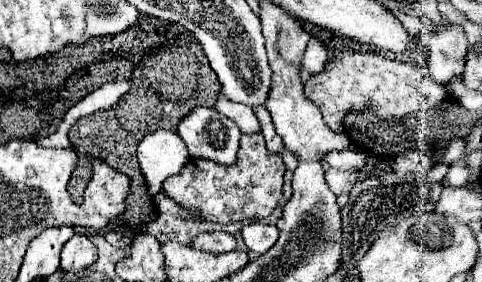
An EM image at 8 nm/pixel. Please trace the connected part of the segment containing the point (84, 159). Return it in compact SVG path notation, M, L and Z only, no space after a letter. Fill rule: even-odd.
M151 19L151 37L143 37L141 47L141 59L131 77L131 89L121 97L117 107L93 113L89 117L81 117L71 127L69 141L73 149L77 149L79 159L67 188L73 201L83 201L83 192L93 169L93 159L101 159L119 173L129 175L133 185L129 189L123 221L135 231L135 235L141 229L147 231L149 223L153 223L149 217L149 213L153 211L153 199L147 191L139 191L143 175L137 163L137 143L155 129L175 131L179 121L199 105L213 107L221 89L221 85L197 85L199 79L217 79L217 75L213 73L203 49L193 45L193 33L185 31L181 25ZM153 89L157 89L157 93L153 93Z

